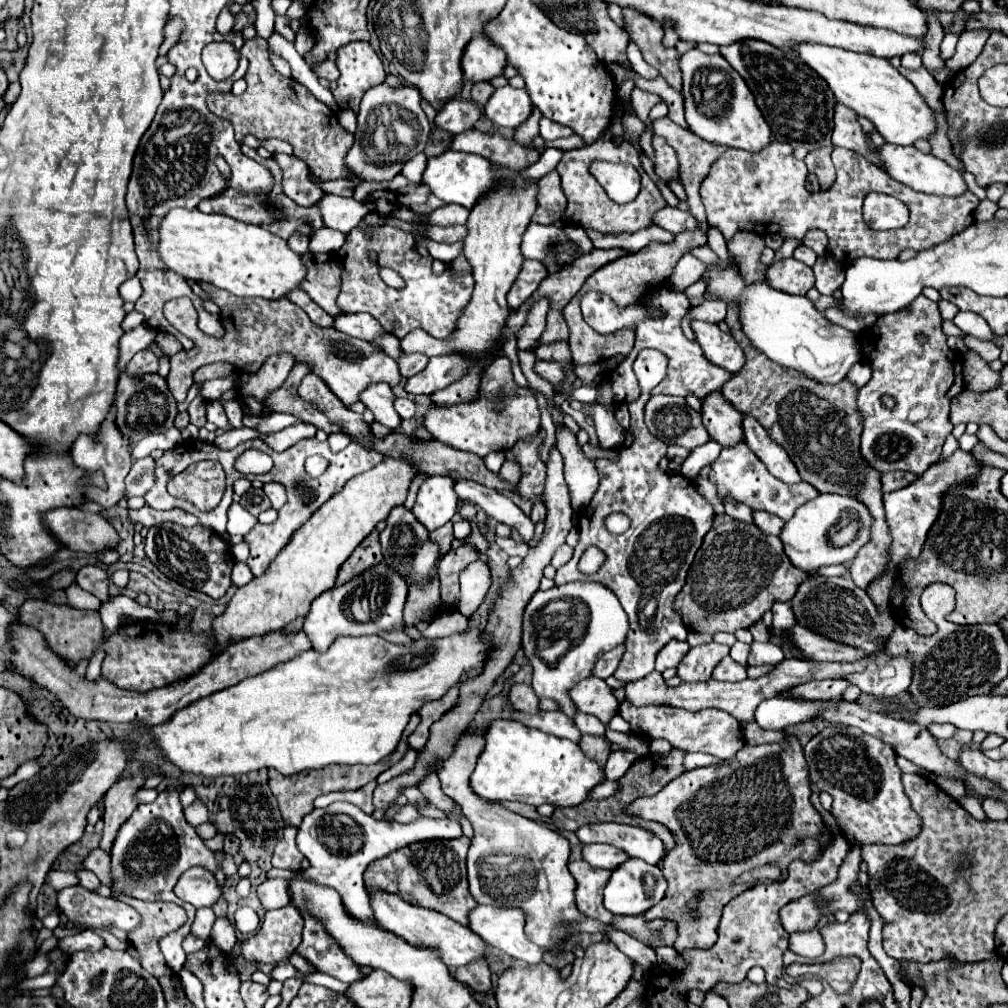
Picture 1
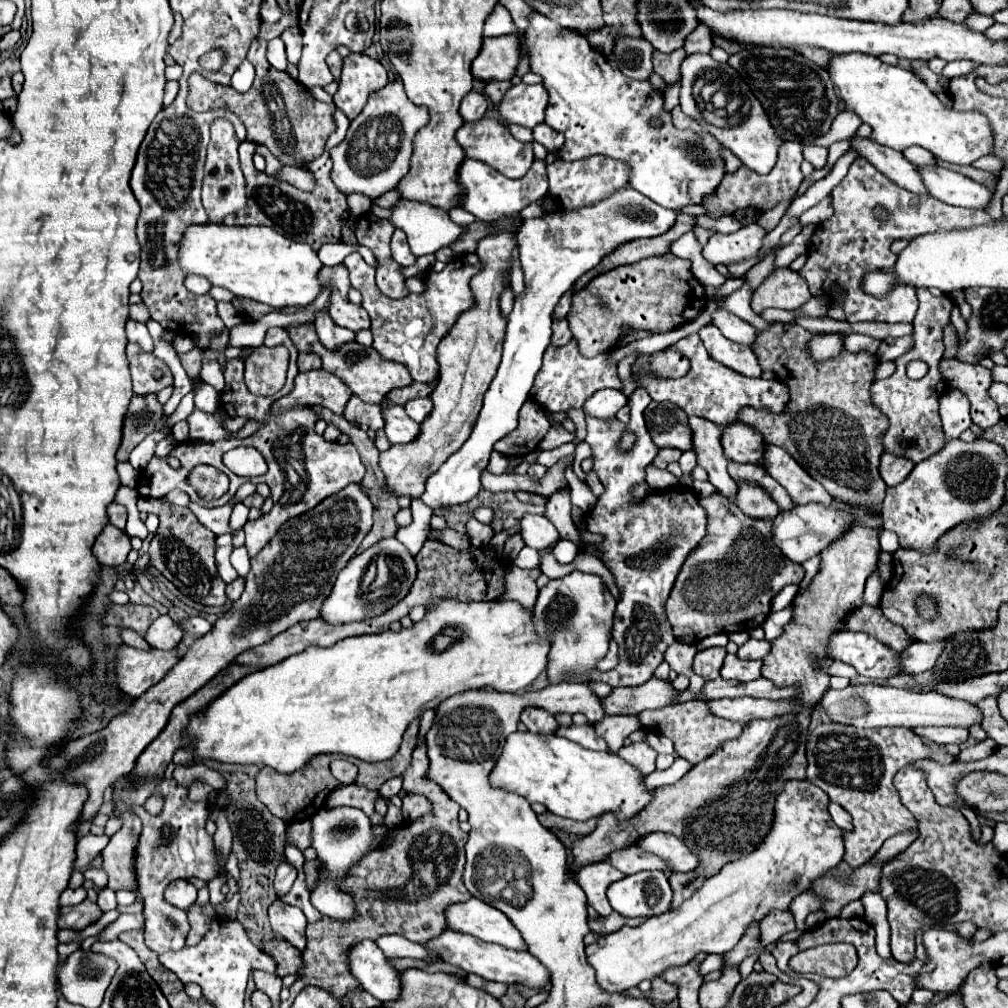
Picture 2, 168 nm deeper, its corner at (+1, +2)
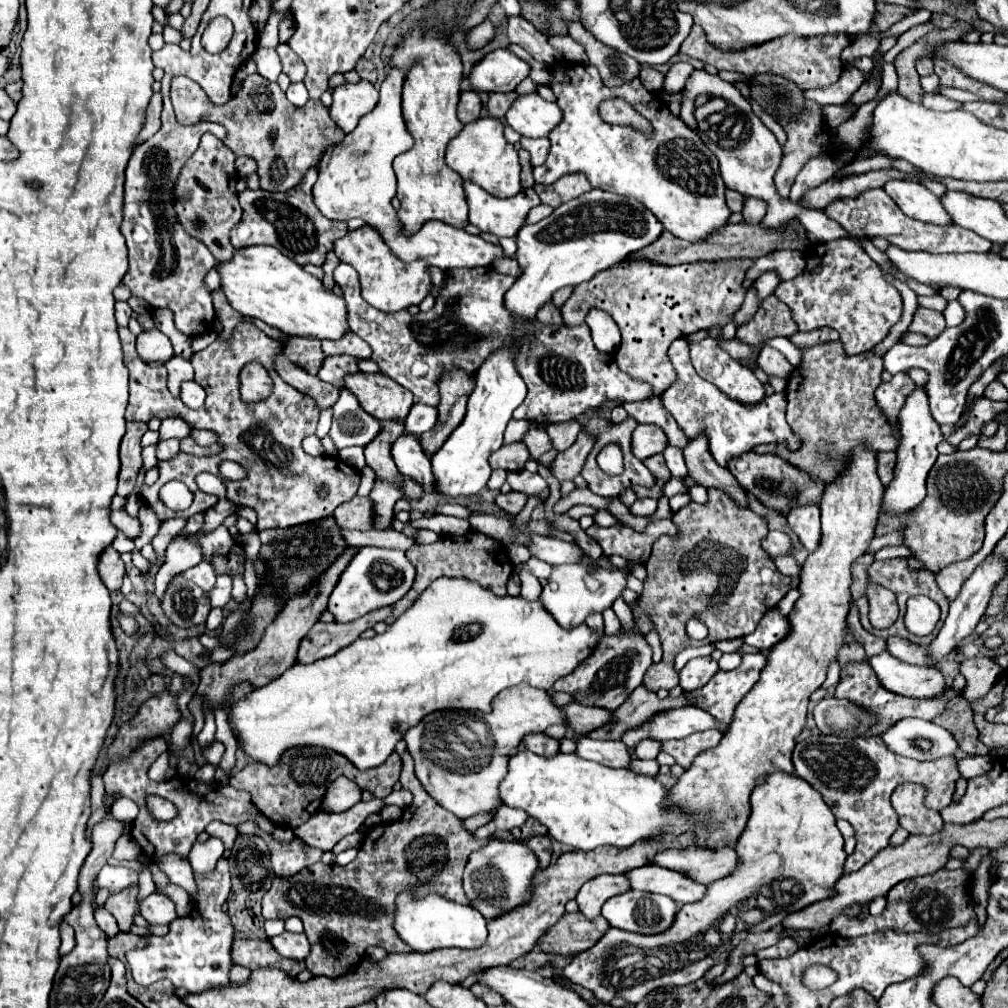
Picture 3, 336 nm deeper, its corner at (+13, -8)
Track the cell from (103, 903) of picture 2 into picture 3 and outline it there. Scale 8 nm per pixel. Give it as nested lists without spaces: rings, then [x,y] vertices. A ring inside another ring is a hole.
[[[97,908],[95,910],[95,920],[97,924],[107,932],[107,936],[115,936],[119,932],[119,926],[115,922],[115,918],[105,910],[105,908]]]

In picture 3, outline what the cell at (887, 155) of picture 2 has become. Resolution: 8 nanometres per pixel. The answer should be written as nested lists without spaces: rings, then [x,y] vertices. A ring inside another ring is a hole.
[[[889,180],[883,190],[897,202],[897,206],[911,218],[931,224],[951,224],[939,198],[923,184],[911,180]]]

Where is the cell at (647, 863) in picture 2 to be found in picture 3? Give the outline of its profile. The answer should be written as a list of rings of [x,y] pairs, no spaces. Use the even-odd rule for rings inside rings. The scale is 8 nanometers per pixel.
[[[645,864],[639,868],[631,868],[625,872],[625,876],[631,882],[631,888],[665,894],[679,904],[697,902],[705,894],[703,884],[697,884],[679,872],[671,872],[669,868],[661,868],[657,864]]]

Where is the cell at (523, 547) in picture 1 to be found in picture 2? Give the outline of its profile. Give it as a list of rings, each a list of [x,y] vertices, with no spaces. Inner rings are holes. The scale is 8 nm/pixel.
[[[525,546],[513,564],[519,568],[539,568],[539,552]]]

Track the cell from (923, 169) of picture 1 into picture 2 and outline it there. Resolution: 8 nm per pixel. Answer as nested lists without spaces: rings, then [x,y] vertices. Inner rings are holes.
[[[923,166],[919,168],[919,172],[923,176],[929,194],[945,204],[985,210],[993,200],[993,192],[987,186],[977,184],[975,180],[949,168]]]

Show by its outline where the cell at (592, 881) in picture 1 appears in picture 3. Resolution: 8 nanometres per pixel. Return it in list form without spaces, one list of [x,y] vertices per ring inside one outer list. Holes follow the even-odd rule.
[[[597,876],[591,882],[585,882],[581,886],[581,890],[577,892],[577,904],[579,904],[579,912],[593,920],[601,914],[601,906],[605,904],[605,900],[609,900],[611,896],[623,894],[629,890],[629,882],[627,878],[621,876]]]

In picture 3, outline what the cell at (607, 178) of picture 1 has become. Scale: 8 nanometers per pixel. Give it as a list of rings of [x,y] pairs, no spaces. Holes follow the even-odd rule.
[[[561,60],[553,62],[549,66],[549,88],[557,96],[557,106],[563,112],[563,120],[559,126],[555,126],[549,132],[551,140],[551,150],[543,166],[535,168],[535,182],[539,184],[553,184],[559,180],[563,174],[569,172],[585,172],[587,178],[591,180],[593,188],[601,188],[613,194],[629,196],[639,200],[647,210],[655,214],[655,218],[663,224],[665,230],[671,234],[683,238],[683,240],[701,240],[705,238],[711,230],[717,230],[719,226],[727,224],[727,218],[731,216],[731,210],[725,204],[725,192],[723,192],[723,180],[719,172],[717,158],[711,154],[711,150],[701,142],[701,138],[687,128],[681,118],[673,118],[671,112],[667,110],[667,104],[659,100],[657,96],[657,108],[655,108],[655,94],[651,94],[637,78],[629,84],[617,86],[617,88],[607,88],[601,82],[601,76],[595,66],[589,64],[571,64],[569,66]],[[609,98],[623,98],[629,102],[639,114],[643,114],[651,124],[653,124],[653,138],[645,138],[641,132],[629,128],[629,126],[613,126],[607,124],[599,116],[599,104]]]

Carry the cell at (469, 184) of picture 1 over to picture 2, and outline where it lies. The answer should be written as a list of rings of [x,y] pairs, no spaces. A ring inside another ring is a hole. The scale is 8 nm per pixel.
[[[467,158],[459,168],[459,184],[465,188],[463,208],[485,222],[497,222],[501,218],[519,214],[523,208],[527,208],[527,204],[533,204],[535,200],[545,198],[547,188],[549,188],[543,160],[535,160],[531,170],[527,172],[527,176],[523,176],[521,180],[509,180],[503,174],[499,174],[497,170],[493,170],[491,166],[483,164],[479,160]]]

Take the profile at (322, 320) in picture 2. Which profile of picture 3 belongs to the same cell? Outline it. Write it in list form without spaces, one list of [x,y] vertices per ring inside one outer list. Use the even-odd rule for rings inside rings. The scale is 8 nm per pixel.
[[[339,354],[339,356],[325,356],[317,376],[343,390],[343,374],[347,372],[357,372],[357,362],[347,354]]]

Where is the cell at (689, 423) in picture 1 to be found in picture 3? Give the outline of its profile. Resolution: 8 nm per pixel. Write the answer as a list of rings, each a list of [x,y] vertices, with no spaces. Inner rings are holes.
[[[639,424],[633,432],[633,454],[639,460],[645,460],[653,454],[661,454],[667,448],[665,432],[655,424]]]

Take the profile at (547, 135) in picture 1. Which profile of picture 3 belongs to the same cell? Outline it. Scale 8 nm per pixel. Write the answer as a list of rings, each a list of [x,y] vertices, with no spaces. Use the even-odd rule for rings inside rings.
[[[525,138],[520,139],[521,148],[525,148],[531,154],[531,164],[541,166],[547,160],[550,150],[550,141],[547,138]]]

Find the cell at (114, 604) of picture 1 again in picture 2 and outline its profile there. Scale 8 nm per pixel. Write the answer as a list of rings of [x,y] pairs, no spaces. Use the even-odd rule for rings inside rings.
[[[195,616],[195,618],[187,618],[187,620],[181,624],[181,628],[183,628],[183,632],[193,632],[193,634],[197,634],[197,636],[203,636],[203,634],[207,634],[213,626],[211,626],[205,618]]]

